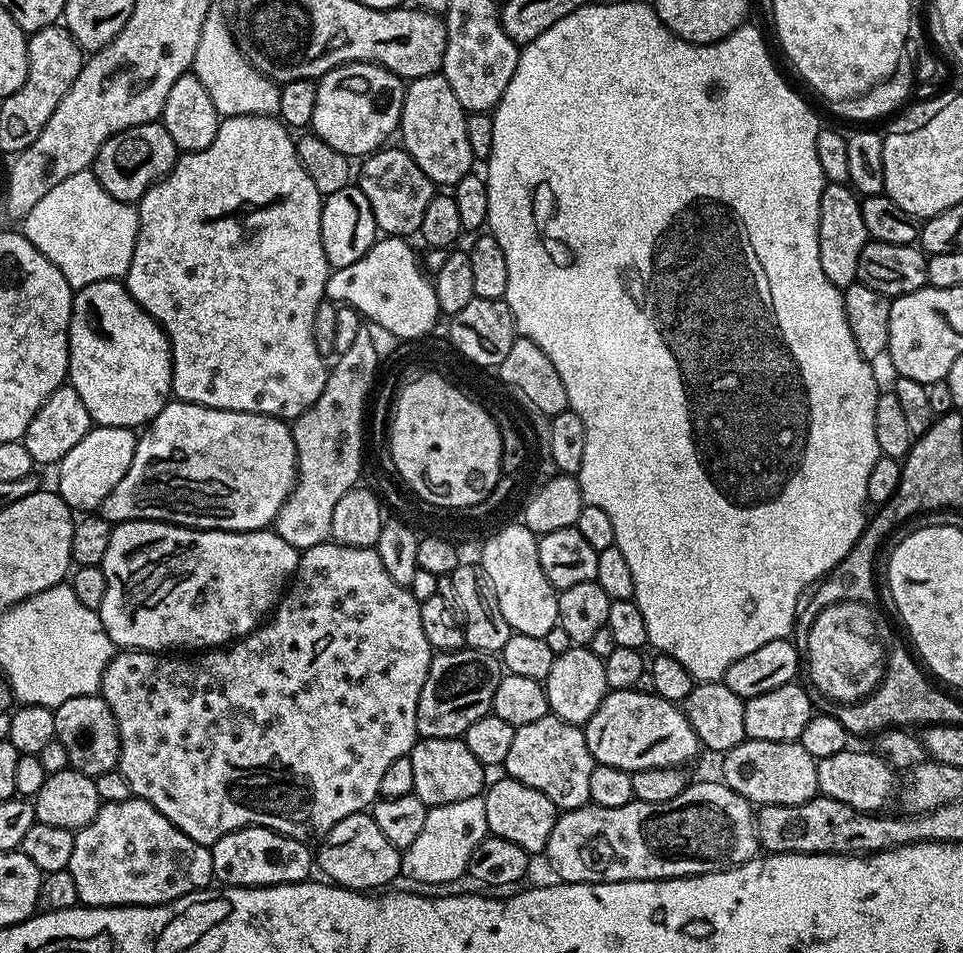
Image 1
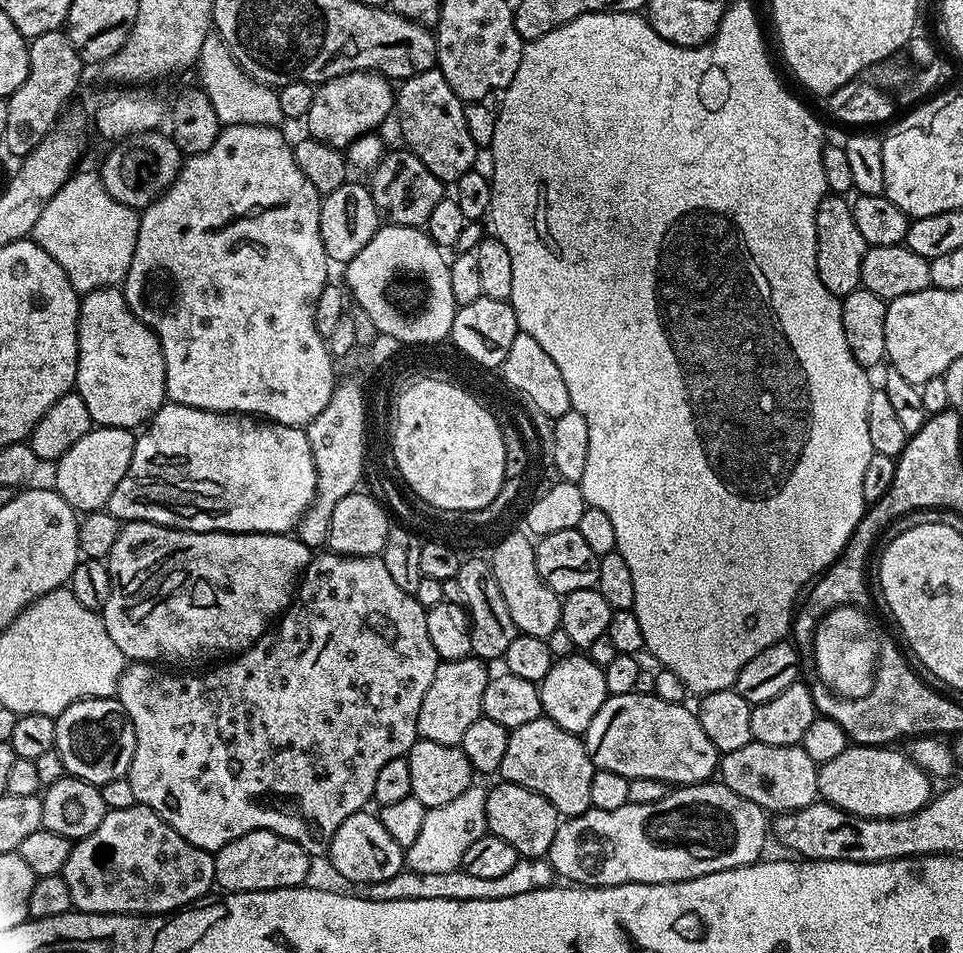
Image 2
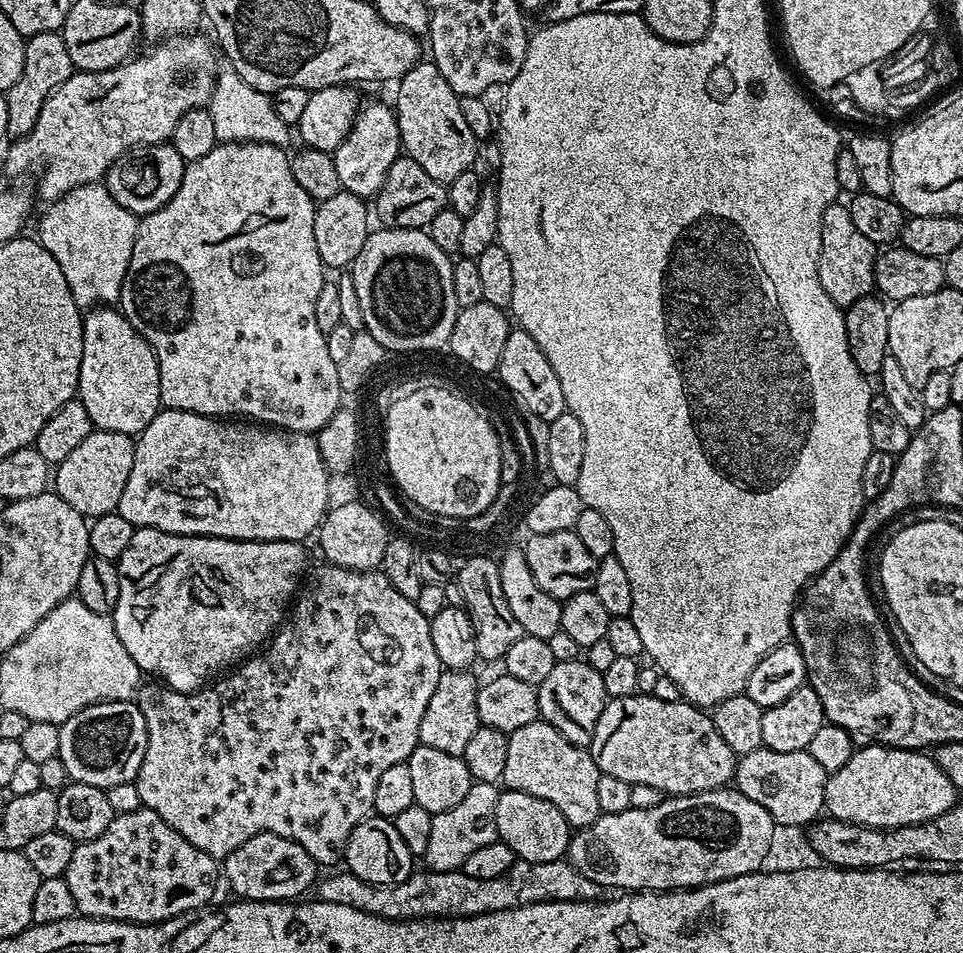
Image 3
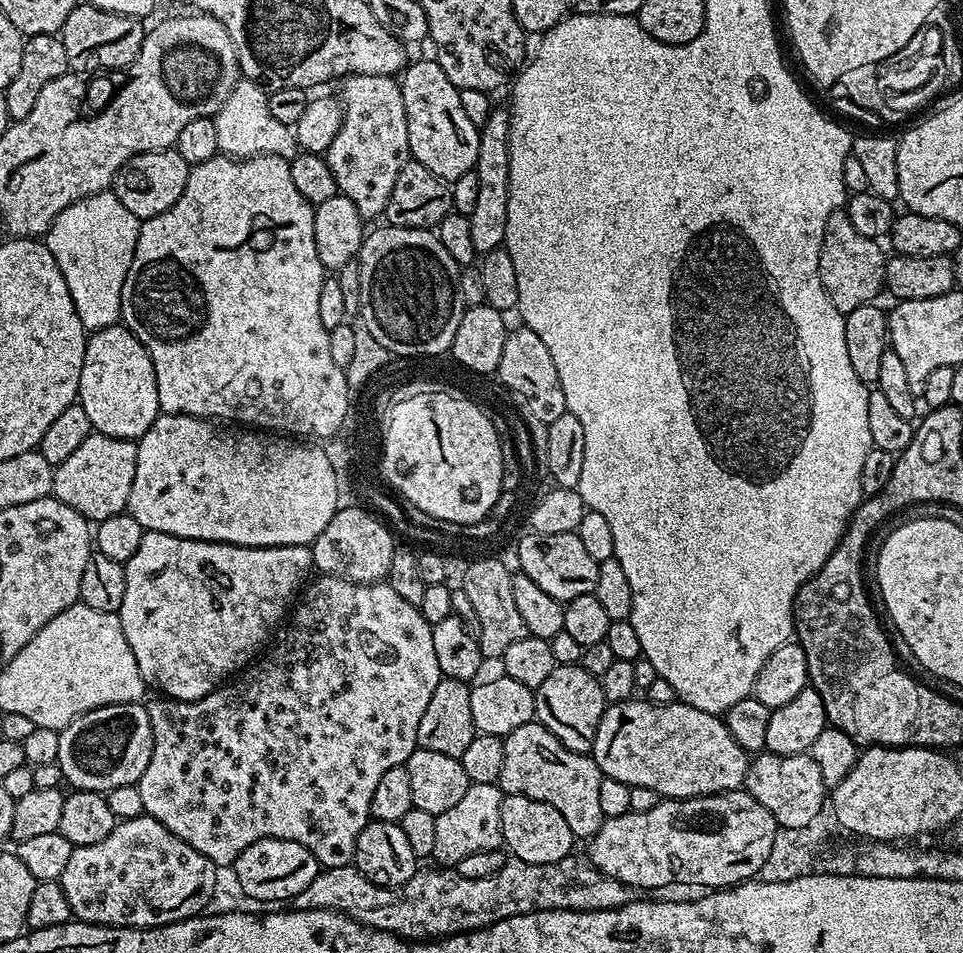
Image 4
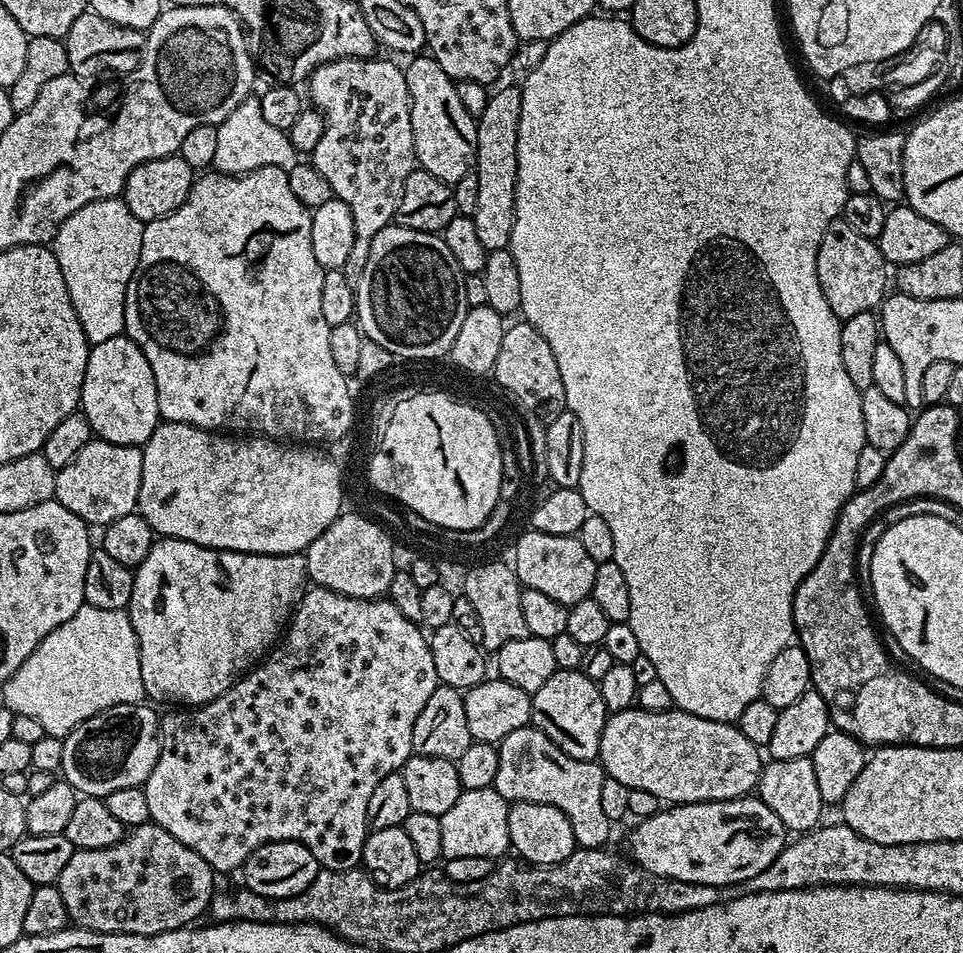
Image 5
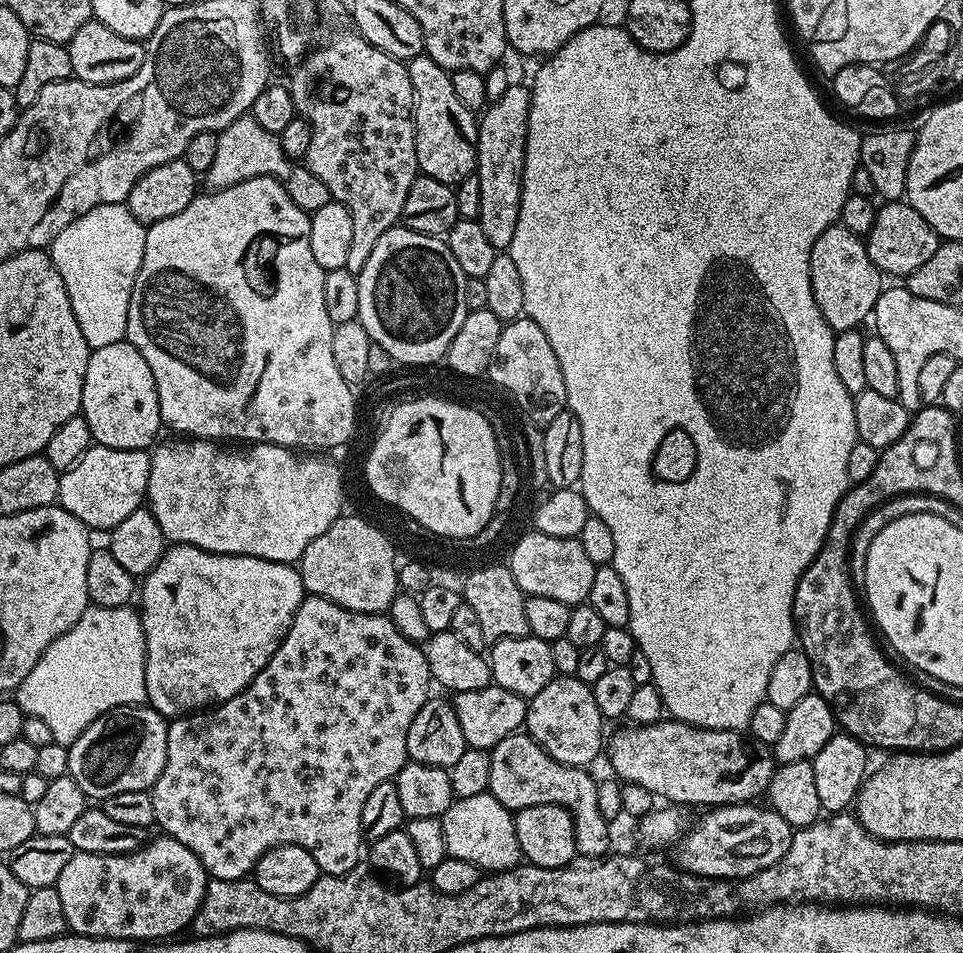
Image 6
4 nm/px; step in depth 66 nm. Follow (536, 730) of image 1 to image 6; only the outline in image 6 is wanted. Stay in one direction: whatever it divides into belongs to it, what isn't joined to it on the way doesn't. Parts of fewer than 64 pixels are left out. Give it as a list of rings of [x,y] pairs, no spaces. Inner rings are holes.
[[[523,731],[516,732],[513,736],[502,738],[498,746],[490,750],[490,786],[488,793],[502,806],[506,806],[508,811],[515,814],[529,808],[530,806],[562,806],[572,816],[574,822],[574,838],[576,839],[576,850],[581,856],[606,856],[609,855],[612,844],[612,832],[610,821],[602,818],[602,810],[598,810],[598,780],[592,777],[587,767],[575,768],[569,764],[558,762],[553,756],[536,741],[533,736],[525,734]]]

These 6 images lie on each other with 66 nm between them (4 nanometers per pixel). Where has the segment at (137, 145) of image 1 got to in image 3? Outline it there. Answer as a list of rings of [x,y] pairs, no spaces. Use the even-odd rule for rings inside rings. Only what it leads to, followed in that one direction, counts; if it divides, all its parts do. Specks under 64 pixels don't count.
[[[171,142],[147,145],[146,150],[133,150],[123,156],[119,156],[108,167],[106,187],[108,192],[126,210],[130,210],[138,218],[148,216],[156,212],[174,194],[178,194],[178,186],[182,186],[182,174],[185,161],[178,150],[174,150]]]

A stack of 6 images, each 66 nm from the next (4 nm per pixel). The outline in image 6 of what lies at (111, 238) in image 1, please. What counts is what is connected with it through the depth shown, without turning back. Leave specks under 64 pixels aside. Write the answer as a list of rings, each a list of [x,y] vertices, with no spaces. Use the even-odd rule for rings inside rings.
[[[127,203],[94,206],[54,238],[50,255],[62,274],[62,286],[66,286],[74,318],[78,318],[89,349],[111,346],[127,337],[130,294],[145,250],[146,225],[134,218]]]

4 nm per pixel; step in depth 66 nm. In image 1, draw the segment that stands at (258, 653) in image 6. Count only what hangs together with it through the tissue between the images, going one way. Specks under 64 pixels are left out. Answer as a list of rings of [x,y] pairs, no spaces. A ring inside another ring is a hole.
[[[131,520],[131,521],[130,521],[130,522],[122,522],[122,523],[121,523],[121,524],[118,524],[118,525],[115,525],[115,527],[113,527],[113,529],[112,529],[112,533],[111,533],[111,534],[110,534],[110,546],[106,546],[106,558],[105,558],[105,559],[104,559],[104,562],[103,562],[103,565],[102,565],[102,567],[103,567],[103,570],[104,570],[104,573],[105,573],[105,574],[106,574],[106,598],[102,598],[102,606],[101,606],[101,607],[100,607],[100,608],[99,608],[99,610],[98,610],[98,611],[99,611],[99,614],[100,614],[100,620],[101,620],[101,621],[102,621],[102,622],[103,622],[103,624],[104,624],[104,629],[105,629],[105,630],[106,630],[106,634],[107,634],[107,635],[108,635],[108,636],[109,636],[109,638],[110,638],[110,639],[111,639],[111,640],[112,640],[112,643],[113,643],[113,645],[115,645],[115,647],[116,647],[116,648],[117,648],[117,649],[120,649],[120,650],[135,650],[135,651],[138,651],[138,652],[155,652],[155,653],[157,653],[157,654],[164,654],[164,653],[167,653],[167,652],[168,652],[168,651],[169,651],[169,650],[176,650],[176,649],[172,649],[172,648],[196,648],[196,649],[192,649],[192,650],[211,650],[211,649],[214,649],[214,648],[223,648],[223,647],[225,647],[225,646],[228,646],[228,645],[231,645],[231,644],[232,644],[232,643],[233,643],[233,642],[235,642],[235,641],[238,641],[238,640],[241,640],[241,638],[242,638],[242,637],[244,637],[244,636],[249,636],[249,634],[251,634],[251,633],[252,633],[252,631],[253,631],[253,630],[254,630],[254,629],[256,629],[256,628],[258,628],[258,627],[260,627],[260,625],[261,625],[261,623],[262,623],[262,621],[263,621],[263,620],[264,620],[264,619],[265,619],[265,617],[267,617],[267,616],[268,616],[268,615],[269,615],[269,613],[271,613],[271,612],[272,612],[272,611],[273,611],[273,609],[275,609],[275,607],[276,607],[276,605],[277,605],[277,604],[279,604],[279,603],[280,603],[280,601],[281,601],[281,599],[282,599],[282,597],[283,597],[283,595],[284,595],[284,593],[285,593],[285,591],[286,591],[286,589],[287,589],[287,587],[288,587],[288,585],[289,585],[289,583],[290,583],[290,578],[292,578],[292,577],[295,577],[295,574],[296,574],[296,568],[297,568],[297,567],[298,567],[298,565],[299,565],[299,564],[300,564],[300,552],[299,552],[299,551],[298,551],[298,549],[297,549],[297,548],[295,548],[295,547],[294,547],[294,546],[290,546],[290,542],[286,542],[286,538],[282,538],[282,537],[281,537],[281,536],[279,536],[279,534],[277,534],[277,532],[275,532],[275,530],[261,530],[261,531],[258,531],[258,532],[221,532],[221,531],[220,531],[220,529],[218,529],[218,528],[205,528],[205,529],[202,529],[202,528],[184,528],[184,527],[183,527],[183,526],[181,526],[181,524],[167,524],[167,523],[166,523],[166,521],[165,521],[165,520]]]

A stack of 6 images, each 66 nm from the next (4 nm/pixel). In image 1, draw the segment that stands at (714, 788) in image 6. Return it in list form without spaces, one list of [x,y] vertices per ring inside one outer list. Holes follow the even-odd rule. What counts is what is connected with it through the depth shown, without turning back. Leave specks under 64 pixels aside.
[[[630,688],[621,692],[609,691],[583,729],[595,763],[618,766],[631,773],[688,766],[702,752],[698,734],[683,711],[655,692],[638,692]]]

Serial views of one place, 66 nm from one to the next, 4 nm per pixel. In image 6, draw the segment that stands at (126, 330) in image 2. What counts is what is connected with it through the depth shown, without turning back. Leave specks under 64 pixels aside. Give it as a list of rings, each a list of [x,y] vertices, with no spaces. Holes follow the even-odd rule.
[[[128,339],[91,349],[80,410],[90,426],[95,443],[118,450],[148,450],[157,443],[156,435],[162,429],[162,421],[154,374],[150,374],[146,358],[138,354]]]

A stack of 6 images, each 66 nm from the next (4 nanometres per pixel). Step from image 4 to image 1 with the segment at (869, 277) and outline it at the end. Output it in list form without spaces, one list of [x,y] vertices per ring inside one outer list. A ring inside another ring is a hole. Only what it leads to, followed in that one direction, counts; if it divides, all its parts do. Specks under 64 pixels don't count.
[[[828,182],[818,206],[818,258],[826,278],[841,290],[857,283],[858,254],[862,254],[862,246],[870,239],[866,222],[862,222],[860,201],[861,197],[848,184]]]

